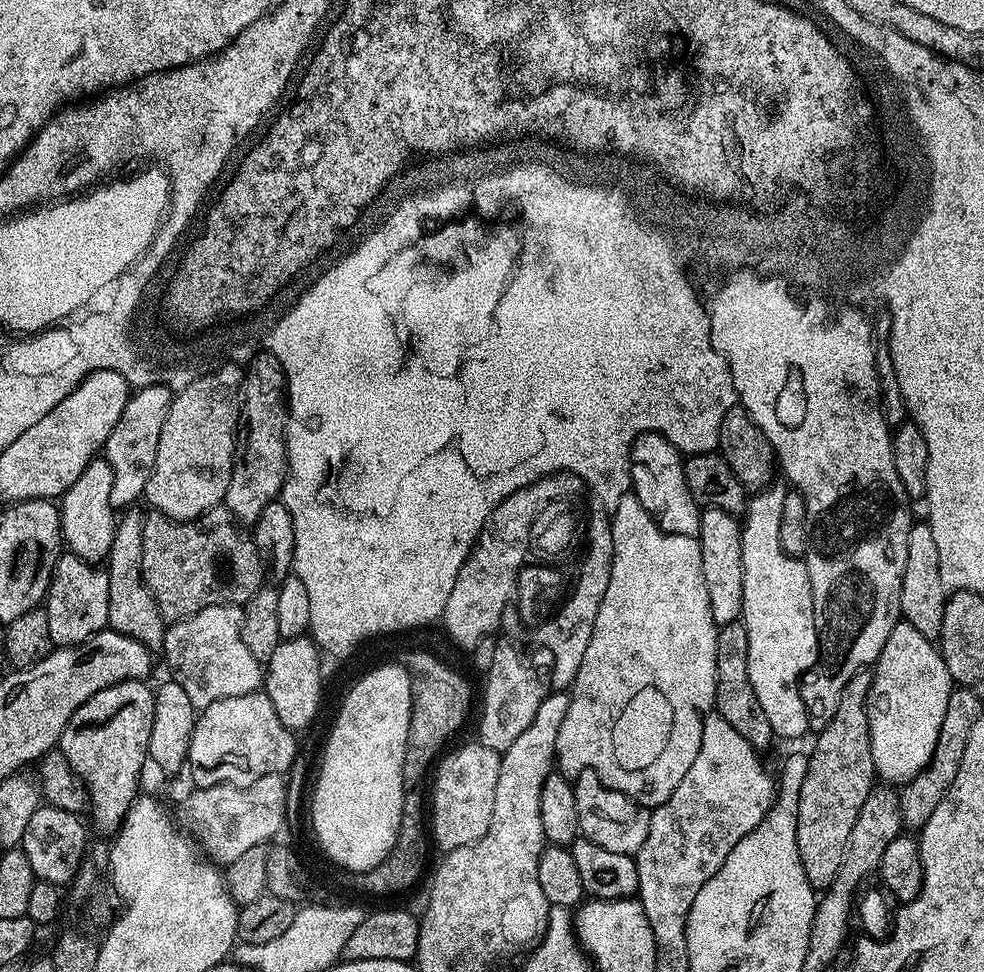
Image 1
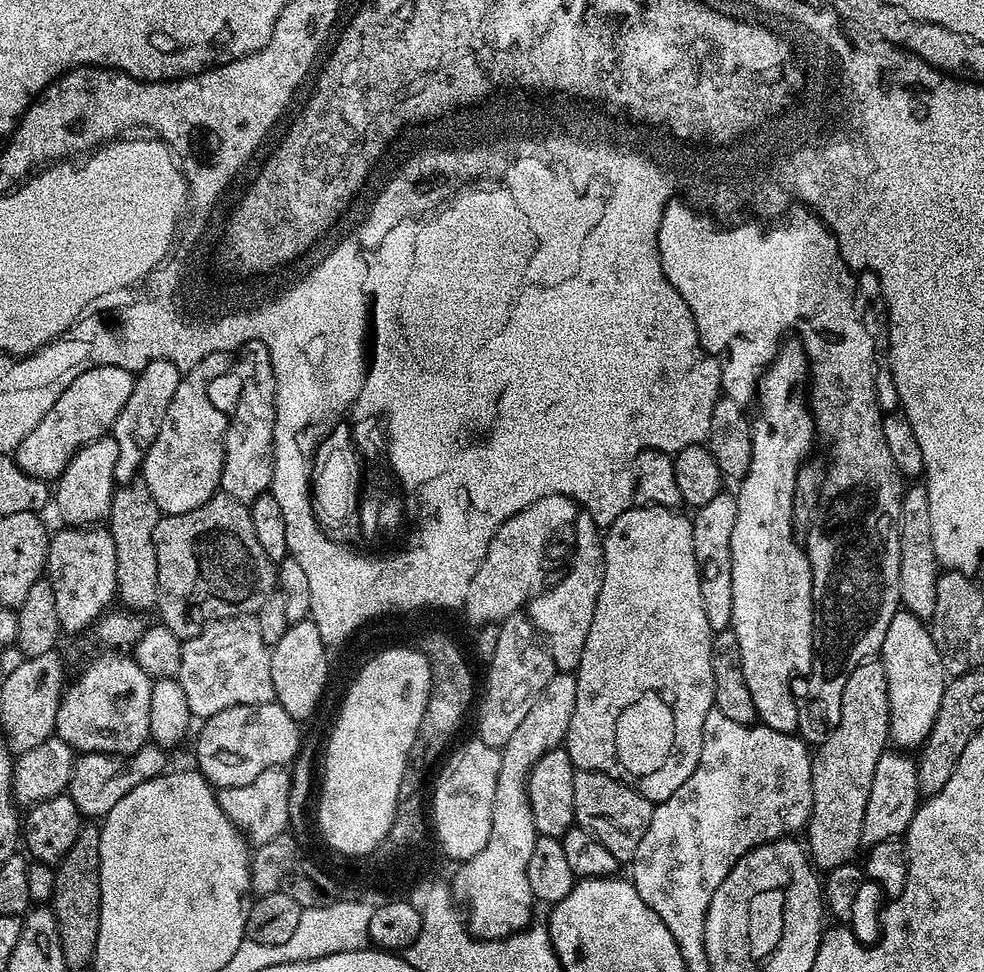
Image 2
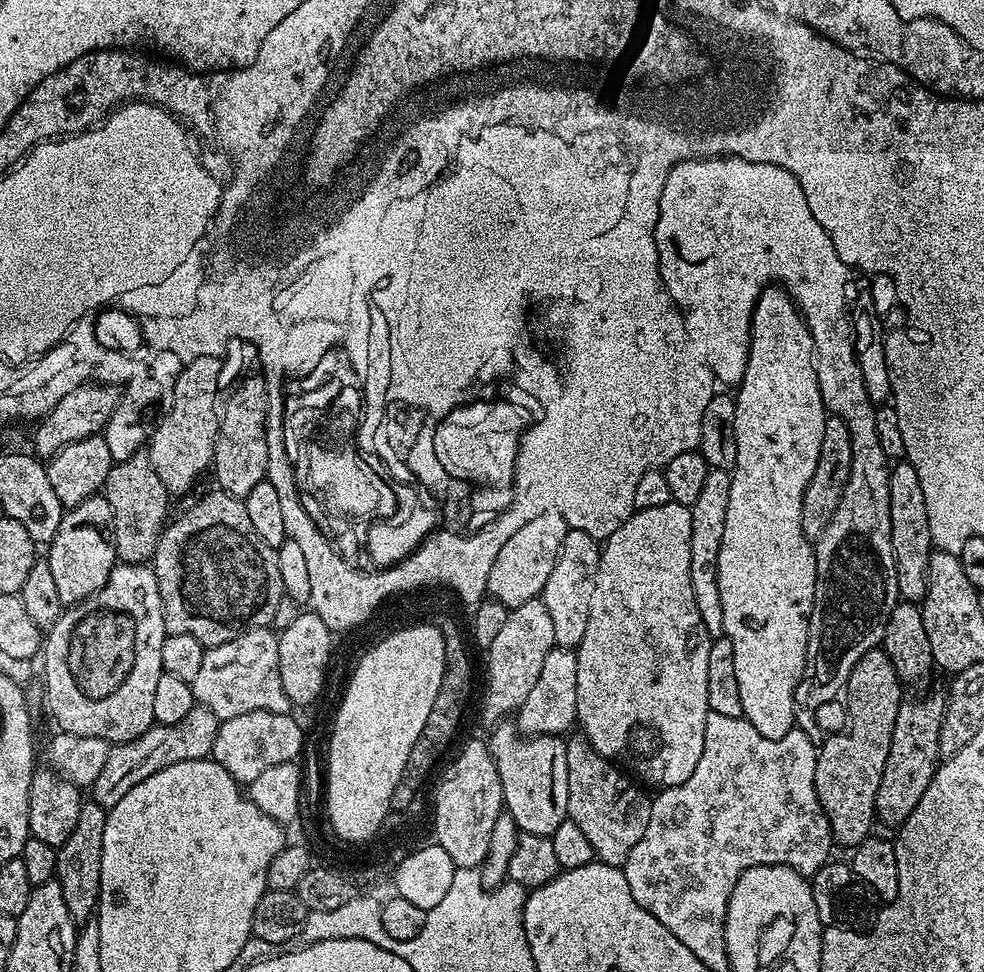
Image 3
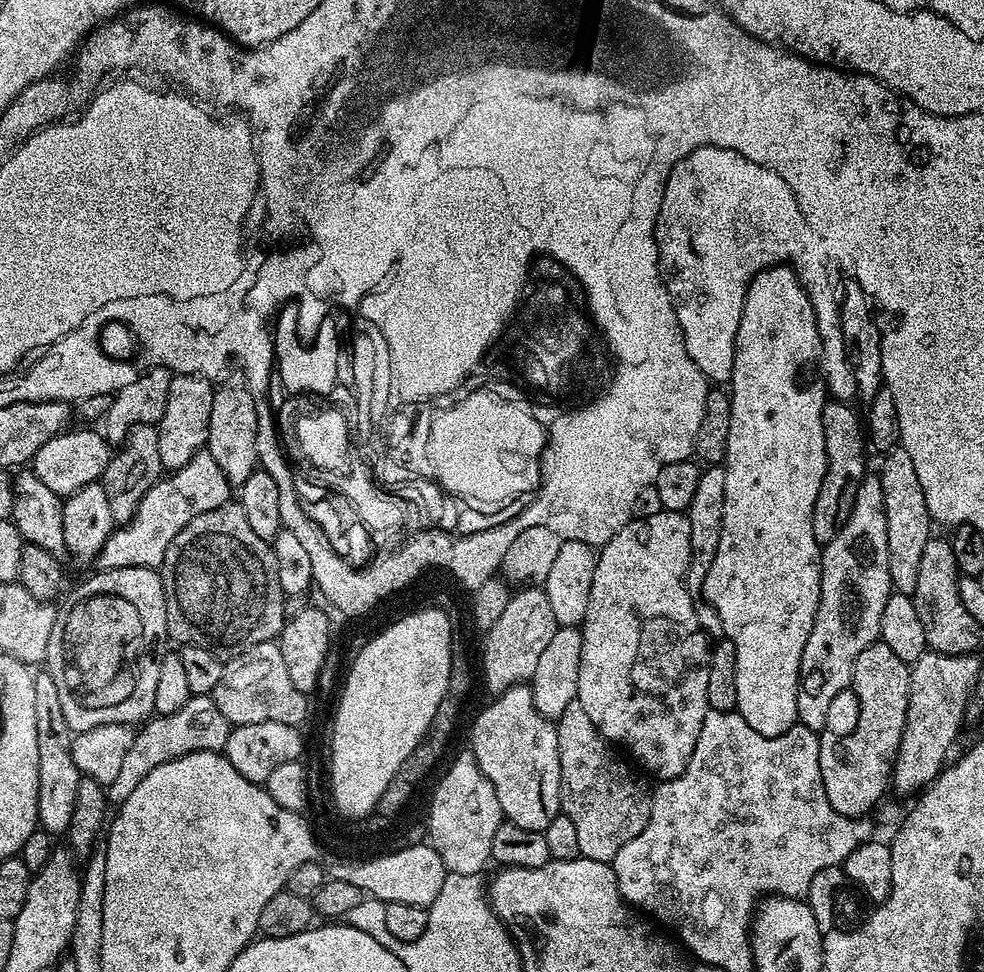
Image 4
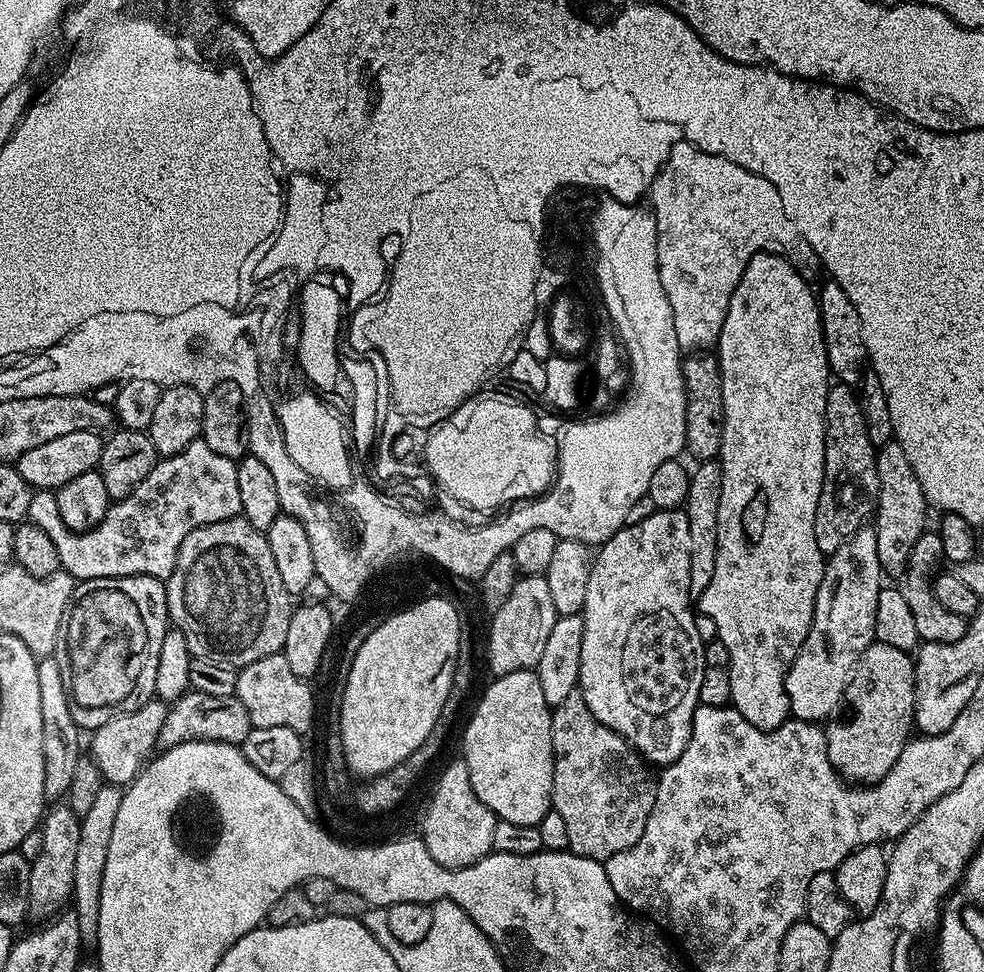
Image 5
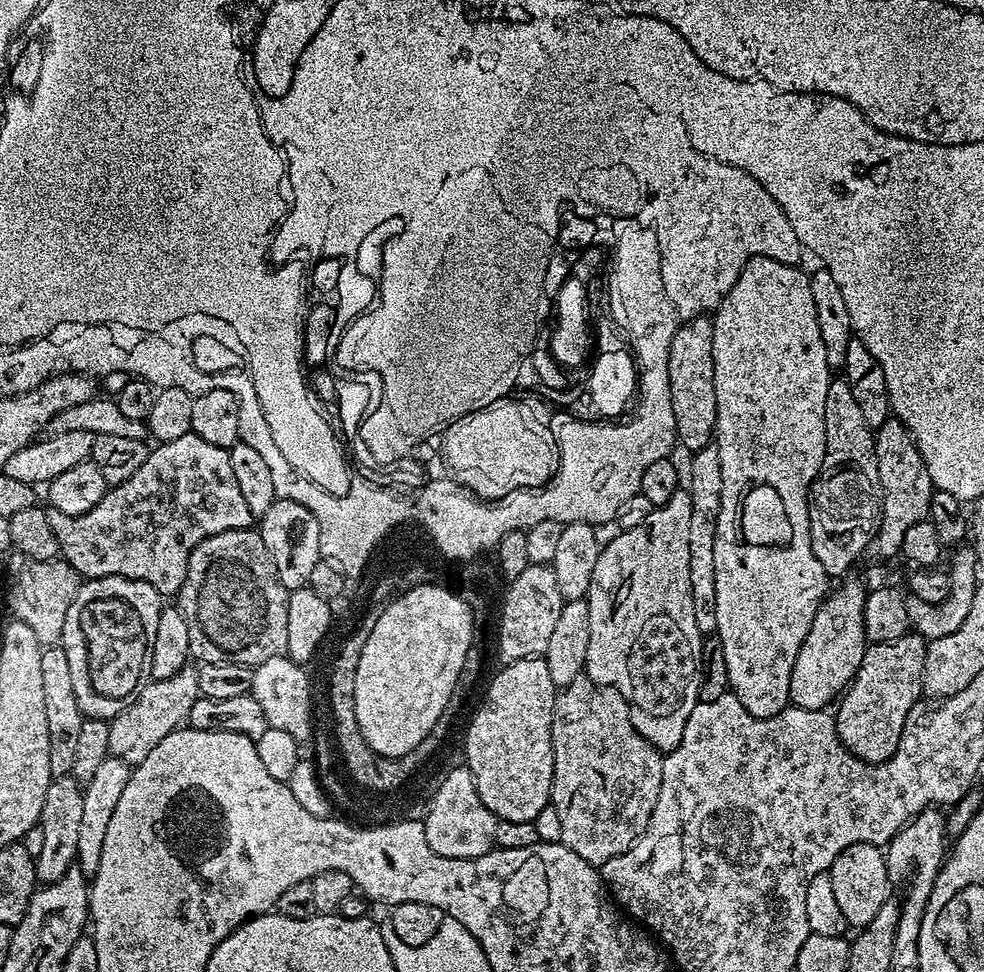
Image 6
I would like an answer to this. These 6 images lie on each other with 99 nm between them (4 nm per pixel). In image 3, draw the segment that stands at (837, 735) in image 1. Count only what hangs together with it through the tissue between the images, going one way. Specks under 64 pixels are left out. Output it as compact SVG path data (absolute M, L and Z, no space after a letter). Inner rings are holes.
M883 647L866 650L848 679L846 697L848 696L848 716L852 719L848 724L848 733L845 736L832 736L828 741L825 739L816 753L814 786L818 790L818 802L822 802L822 810L830 822L833 841L839 847L841 844L845 850L855 848L866 837L873 835L872 823L877 823L878 820L878 782L882 782L882 770L886 770L886 754L890 754L890 738L894 738L894 722L898 718L902 703L900 687L901 678L894 670L894 662L890 662L890 658L884 653Z

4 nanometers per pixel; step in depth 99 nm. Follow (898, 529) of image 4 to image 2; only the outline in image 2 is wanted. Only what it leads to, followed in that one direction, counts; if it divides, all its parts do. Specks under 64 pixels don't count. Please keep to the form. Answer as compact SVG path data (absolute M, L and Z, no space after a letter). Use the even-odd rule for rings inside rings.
M912 482L905 487L900 511L900 565L898 566L898 590L903 611L928 622L934 614L934 602L938 594L938 578L942 569L934 554L934 530L930 526L930 502L928 489L923 483Z

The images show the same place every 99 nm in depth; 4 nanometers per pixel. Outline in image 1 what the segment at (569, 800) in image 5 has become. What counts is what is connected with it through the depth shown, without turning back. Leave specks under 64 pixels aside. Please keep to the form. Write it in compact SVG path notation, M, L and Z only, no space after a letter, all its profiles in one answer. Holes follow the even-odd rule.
M586 771L574 778L574 806L578 806L578 826L580 836L585 840L602 846L602 850L610 850L614 854L635 856L640 851L642 842L646 842L646 834L650 834L649 809L643 808L637 800L631 800L626 794L606 786L598 778L598 774Z

